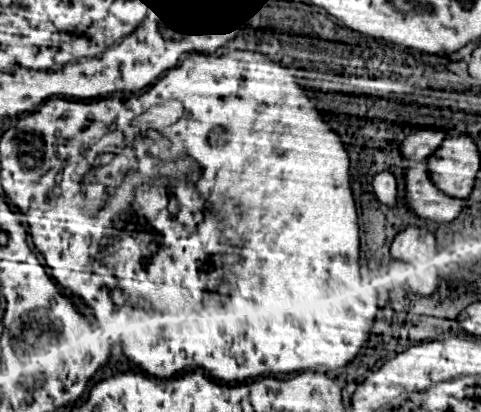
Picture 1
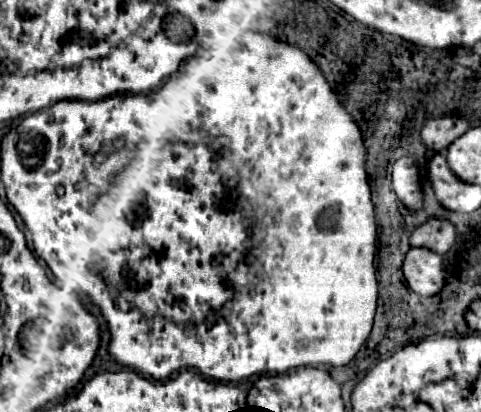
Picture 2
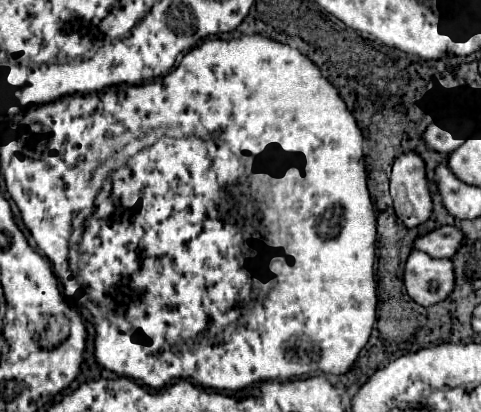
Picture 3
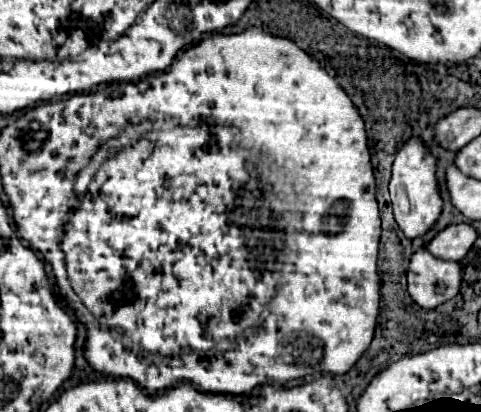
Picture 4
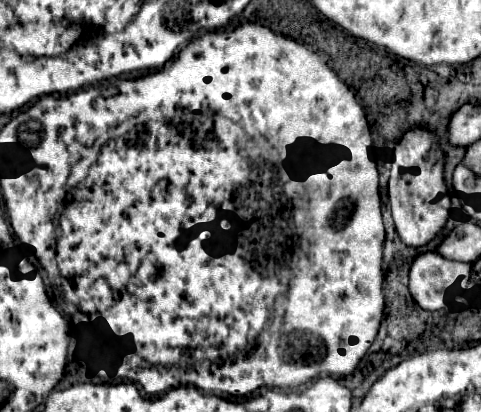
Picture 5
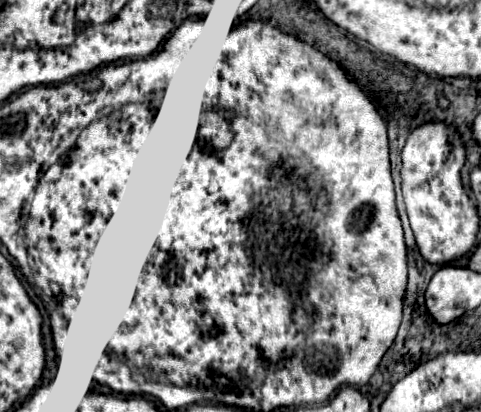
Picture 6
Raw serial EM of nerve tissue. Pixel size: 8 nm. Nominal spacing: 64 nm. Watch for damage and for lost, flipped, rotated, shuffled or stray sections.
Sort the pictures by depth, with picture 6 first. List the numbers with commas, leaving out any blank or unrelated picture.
6, 5, 4, 3, 2, 1

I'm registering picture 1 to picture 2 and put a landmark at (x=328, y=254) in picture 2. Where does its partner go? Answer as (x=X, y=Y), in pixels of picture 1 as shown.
(x=316, y=263)

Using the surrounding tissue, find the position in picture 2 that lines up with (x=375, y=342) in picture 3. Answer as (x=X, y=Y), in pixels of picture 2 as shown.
(x=379, y=336)

